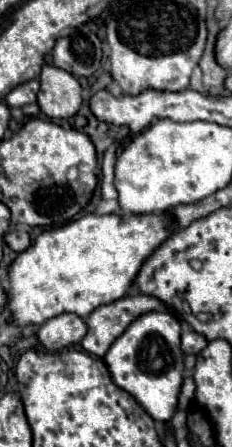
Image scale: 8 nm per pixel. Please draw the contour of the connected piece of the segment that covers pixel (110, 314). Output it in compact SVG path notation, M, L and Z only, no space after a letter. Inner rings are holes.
M132 292L116 302L96 308L86 318L88 332L82 346L86 348L86 352L102 358L102 354L106 354L106 350L110 348L110 342L114 342L114 338L122 334L122 330L126 330L126 326L134 318L138 318L138 314L146 314L150 310L170 310L170 308L166 308L160 300L140 292Z

